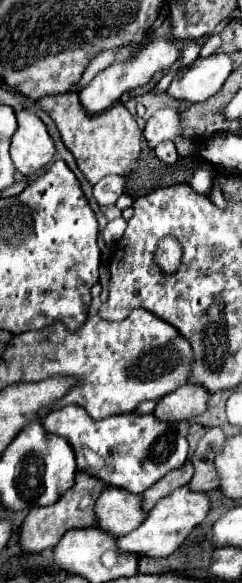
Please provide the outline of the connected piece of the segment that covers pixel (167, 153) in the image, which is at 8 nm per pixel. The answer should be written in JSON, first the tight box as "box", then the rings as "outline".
{"box":[154,141,178,165],"outline":[[[172,141],[158,143],[154,151],[156,151],[156,155],[158,155],[164,163],[168,163],[168,165],[176,163],[176,159],[178,159],[178,153],[176,153],[176,147],[174,147],[174,143],[172,143]]]}

